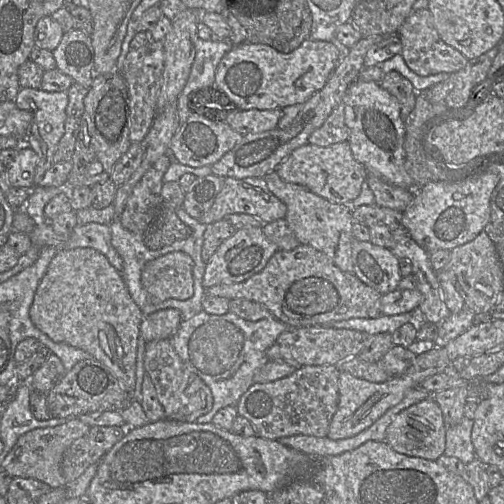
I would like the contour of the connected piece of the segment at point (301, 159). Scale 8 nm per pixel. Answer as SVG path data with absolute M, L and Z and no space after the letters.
M348 141L339 142L327 147L306 143L295 149L275 171L282 180L302 185L320 197L336 204L351 204L360 195L362 184L369 176L363 164L353 157Z

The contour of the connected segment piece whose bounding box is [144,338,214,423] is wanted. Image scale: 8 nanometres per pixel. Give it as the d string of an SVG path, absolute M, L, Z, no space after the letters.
M171 338L146 343L144 368L154 384L159 402L164 408L165 419L192 423L212 409L214 400L211 390L200 377L185 366L174 350Z

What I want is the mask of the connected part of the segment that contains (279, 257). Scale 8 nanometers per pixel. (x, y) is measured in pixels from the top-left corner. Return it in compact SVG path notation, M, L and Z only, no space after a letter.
M300 244L290 251L278 250L266 266L249 279L232 284L218 284L205 291L205 295L228 300L244 298L265 306L279 321L291 328L328 325L352 318L378 318L381 313L381 296L378 291L361 281L353 272L341 270L323 252L312 246Z

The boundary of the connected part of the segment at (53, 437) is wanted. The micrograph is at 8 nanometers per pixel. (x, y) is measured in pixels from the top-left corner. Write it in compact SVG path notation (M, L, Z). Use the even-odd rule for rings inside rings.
M70 418L65 423L55 427L37 428L31 430L18 438L17 442L2 462L2 469L6 471L8 474L10 474L13 478L21 477L38 479L48 484L51 487L51 489L65 487L66 480L61 472L61 461L63 455L67 448L76 439L86 435L89 429L90 427L84 424L79 418Z

